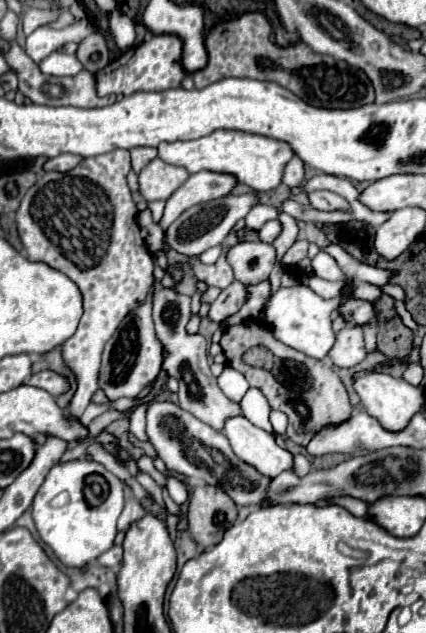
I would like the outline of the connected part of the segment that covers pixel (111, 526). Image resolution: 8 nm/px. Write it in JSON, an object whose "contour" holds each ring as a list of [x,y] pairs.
{"contour":[[[87,458],[55,464],[49,470],[41,488],[37,490],[37,496],[33,498],[33,504],[31,504],[31,514],[41,540],[47,546],[51,546],[51,550],[63,564],[73,568],[85,568],[91,560],[95,560],[99,554],[103,554],[105,550],[113,546],[113,540],[117,534],[117,518],[121,510],[123,510],[123,482],[115,474],[105,470],[99,462],[87,460]]]}

